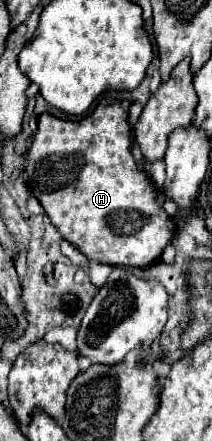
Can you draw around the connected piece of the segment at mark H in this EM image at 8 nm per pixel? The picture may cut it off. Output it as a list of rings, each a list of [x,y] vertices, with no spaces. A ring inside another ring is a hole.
[[[119,102],[97,106],[93,114],[87,114],[83,120],[61,120],[51,114],[41,114],[39,128],[27,154],[31,194],[41,202],[45,214],[61,236],[73,242],[89,260],[109,266],[149,268],[173,242],[177,224],[157,202],[157,188],[147,172],[139,170],[131,154],[131,126],[127,122],[127,112]]]

